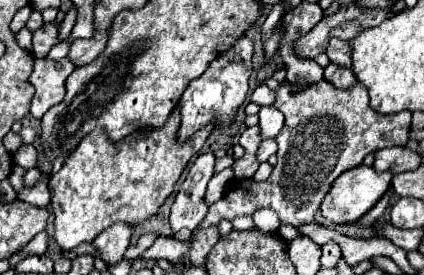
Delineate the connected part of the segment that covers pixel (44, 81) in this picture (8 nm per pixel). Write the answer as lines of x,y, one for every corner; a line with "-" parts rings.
36,59
34,71
30,75
30,83
34,85
36,93
30,101
32,117
40,119
52,105
60,103
64,97
64,81
74,71
70,59
50,61
50,59

